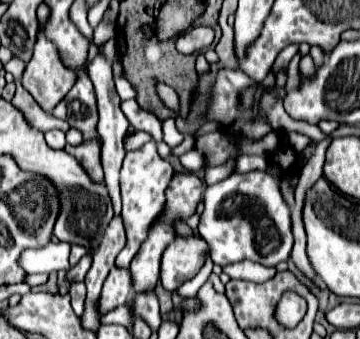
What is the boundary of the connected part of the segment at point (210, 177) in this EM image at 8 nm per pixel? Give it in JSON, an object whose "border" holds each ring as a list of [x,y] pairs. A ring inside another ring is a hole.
{"border":[[[225,163],[225,165],[219,165],[219,167],[211,167],[211,169],[205,169],[203,181],[205,181],[205,185],[213,185],[213,183],[225,179],[229,173],[231,173],[231,171],[229,171],[227,163]]]}

